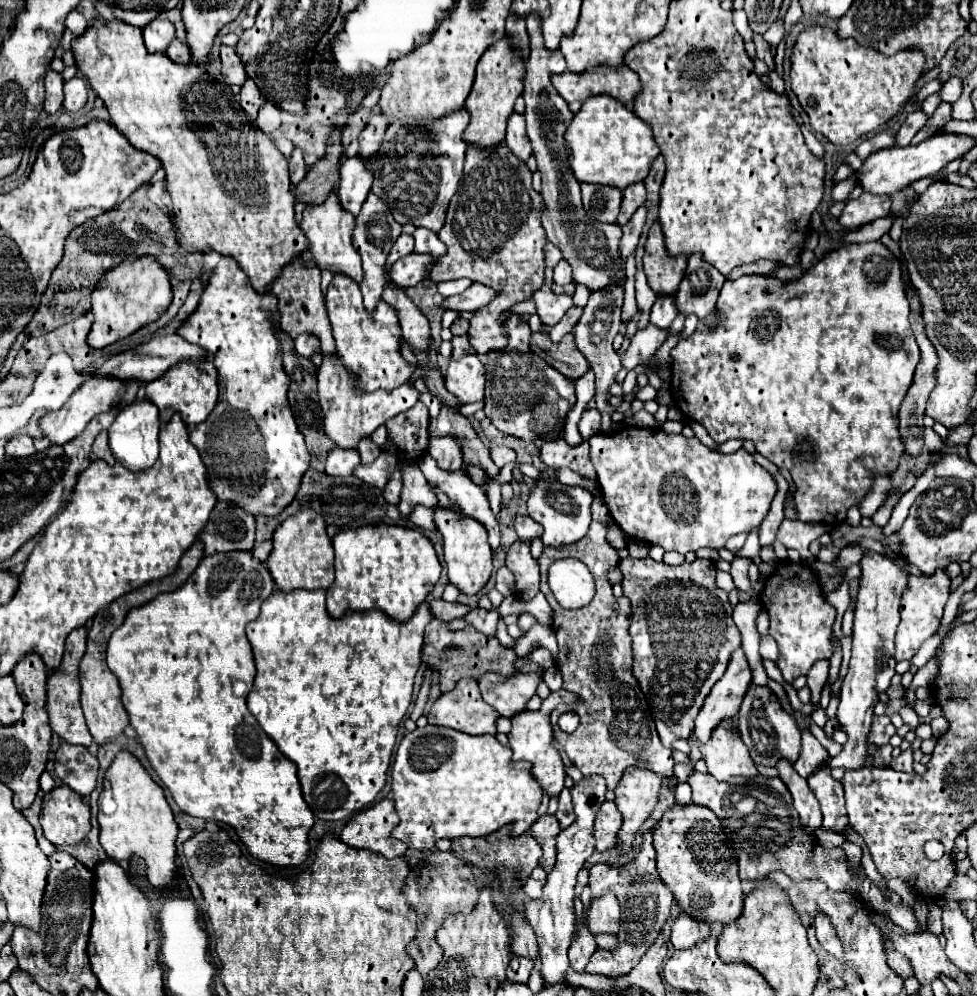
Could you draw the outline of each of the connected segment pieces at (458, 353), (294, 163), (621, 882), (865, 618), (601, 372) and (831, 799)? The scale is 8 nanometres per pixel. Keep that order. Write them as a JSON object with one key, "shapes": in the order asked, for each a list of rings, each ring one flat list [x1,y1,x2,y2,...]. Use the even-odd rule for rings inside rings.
{"shapes":[[[462,335,462,337,454,337,454,339,452,339,452,345,454,345,452,359,460,359,460,357,464,357,464,355,474,353,474,349,472,349,472,345,468,343,468,337,466,337,466,335]],[[296,147,288,159,288,169,290,169,290,181,292,185,298,185,306,177,306,163,302,159,302,151]],[[652,831,644,833,642,851,628,865,624,865,620,869,604,869,604,865,594,865,590,869,588,887,592,891,592,899,600,897,606,889,616,895,616,899,620,901,620,907,622,907,622,927,620,927,620,935,618,935,618,947,614,951,596,949,596,953,590,957,584,971,586,973,610,975,610,977,628,975,638,965,638,961,648,951,648,947,654,945,654,941,660,935,666,919,670,917,670,907,672,907,672,901,674,901,670,889,662,885,662,879,656,871]],[[866,551,860,561,860,589,856,597,854,611,854,635,852,635,852,659,848,663,848,673,842,681,840,703,838,703,838,723,840,729,848,735,848,741,842,745,842,751,832,757,832,767,844,767,848,771,862,769,868,757,868,733,872,725,872,709,878,703,878,695,890,687,890,679,894,677,894,635,900,623,900,597,904,593,904,583,908,573,900,563,894,563,890,557,876,555,874,551]],[[612,285,612,289,600,289,596,293,590,293,588,305,584,307,584,313,574,329,574,343,576,343,578,351,588,359,590,369,596,373,596,407,598,407,598,411,608,411,608,413,614,411,614,407,610,407,610,403,606,401,608,389,616,381,618,371,622,369,620,357,612,347,614,337,622,329,620,327,622,325,622,321,620,321,622,303,624,303,624,285]],[[830,767,818,769,812,777,808,777,808,785,820,803,822,817,824,817,822,827,826,831,842,833,848,839,846,829,850,827,850,823,844,809,844,789,840,783,834,783,830,775]]]}

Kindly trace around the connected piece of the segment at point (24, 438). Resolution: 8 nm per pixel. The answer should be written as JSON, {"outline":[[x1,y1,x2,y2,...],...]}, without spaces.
{"outline":[[16,435,14,439,8,441,6,453,8,453,10,457,30,457,32,453,36,453,34,439,32,439,30,435]]}

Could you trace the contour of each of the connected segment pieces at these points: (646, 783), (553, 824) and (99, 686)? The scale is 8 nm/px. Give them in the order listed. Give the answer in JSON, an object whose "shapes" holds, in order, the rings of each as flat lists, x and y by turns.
{"shapes":[[[632,767,624,771,624,777,620,779,616,793,616,807,622,813,622,827,618,831,618,855,624,857,632,851,636,833,640,831,642,823,650,817,658,803,658,791,662,787,662,777,656,777,656,773]],[[544,815,532,825,530,833,542,845,544,851,544,855,540,857,540,867,544,871,550,871,556,863,556,835,560,833,560,823,552,815]],[[162,581,150,583,140,591,132,591,128,595,116,599,112,605,104,607,94,617,92,627,88,629,88,647,86,647,86,653,84,653,82,663,80,663,80,685,82,685,82,709,84,709,86,725,88,725,88,729,90,729,96,743,104,743,104,741,110,741,110,739,118,737,124,731,124,727,128,725,128,715,126,715,124,705,120,701,122,693,120,693,118,679,106,665,106,647,108,647,108,639,110,639,110,635,106,635,106,627,116,629,118,623,124,619,124,615,134,605,142,605,144,601,150,601,152,597,158,595,158,591,162,591]]]}

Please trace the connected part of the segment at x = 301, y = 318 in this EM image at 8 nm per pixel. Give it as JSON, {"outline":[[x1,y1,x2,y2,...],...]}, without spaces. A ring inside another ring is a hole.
{"outline":[[296,257,290,265,286,265,272,285,272,293,278,299,278,311,280,311,280,329,286,331,292,339,300,333,312,333,322,343,324,355,336,355,336,343,332,337,328,313,324,307,324,299,320,293,320,269,316,269,316,263,304,265,300,257]]}

